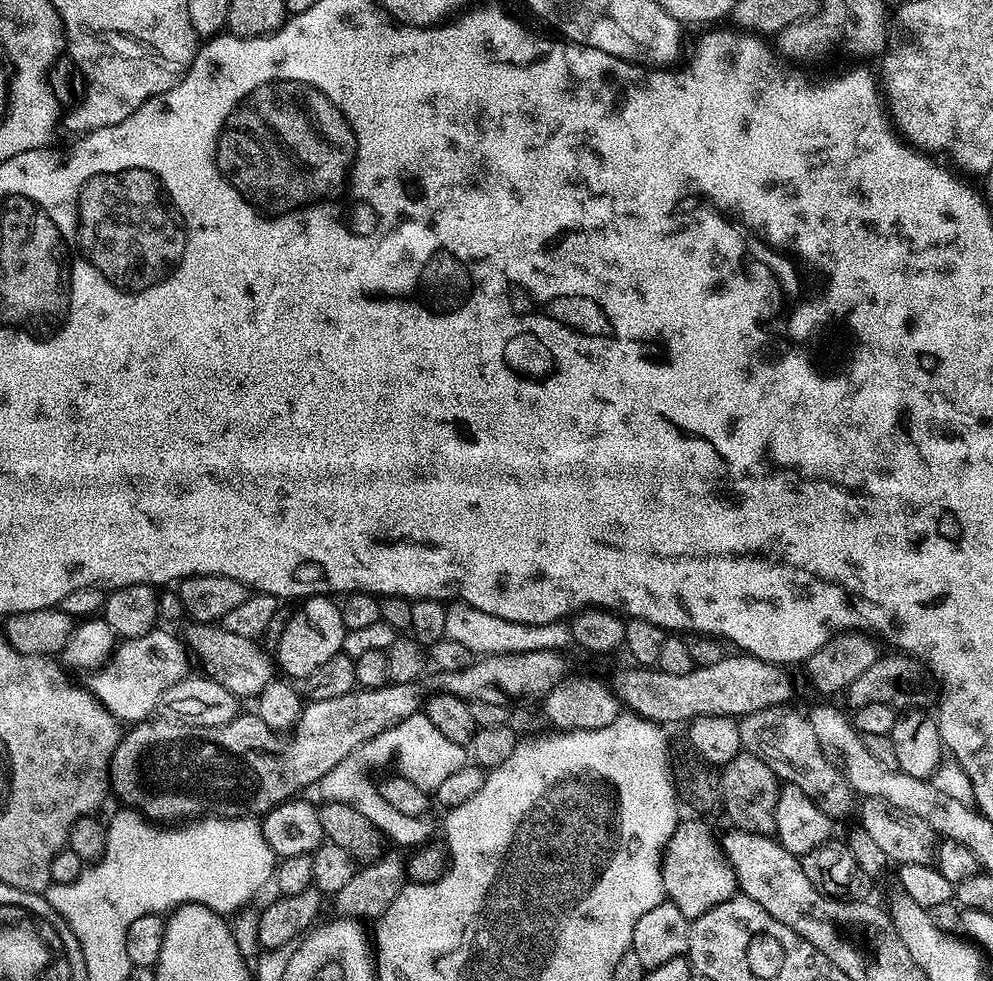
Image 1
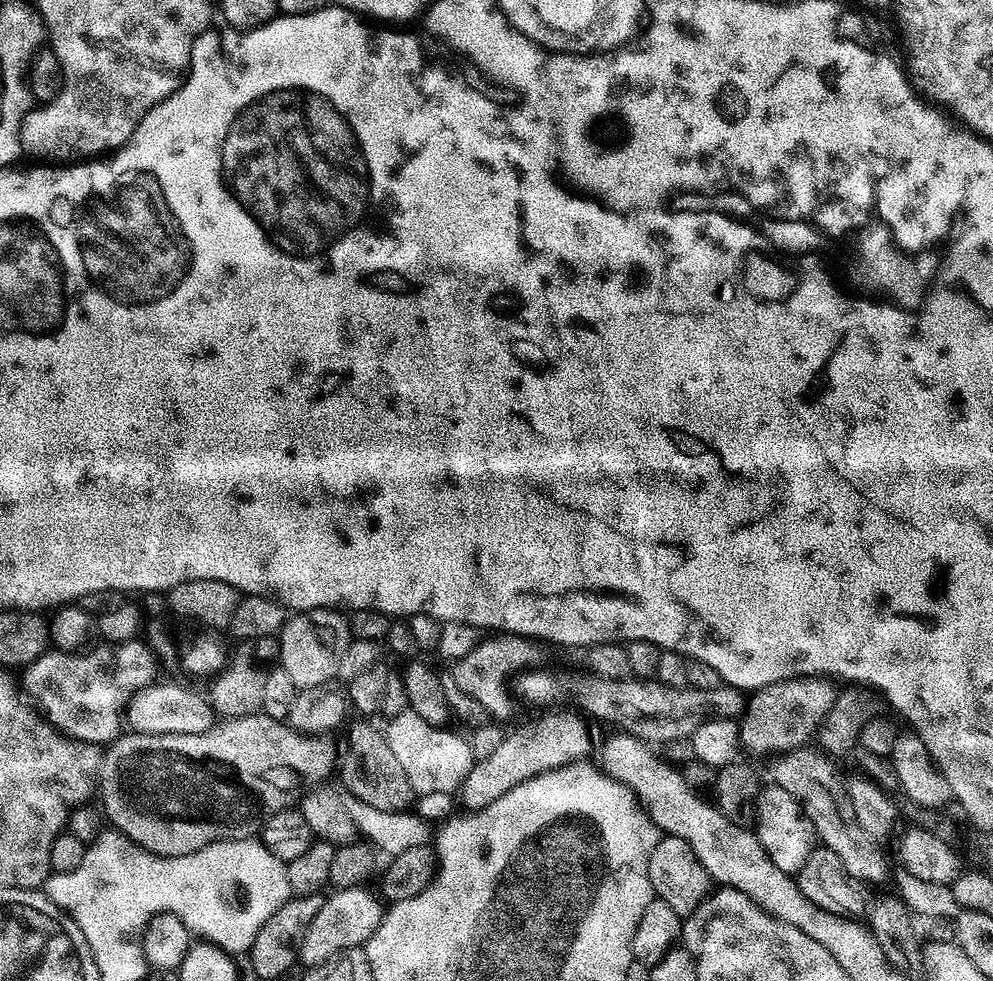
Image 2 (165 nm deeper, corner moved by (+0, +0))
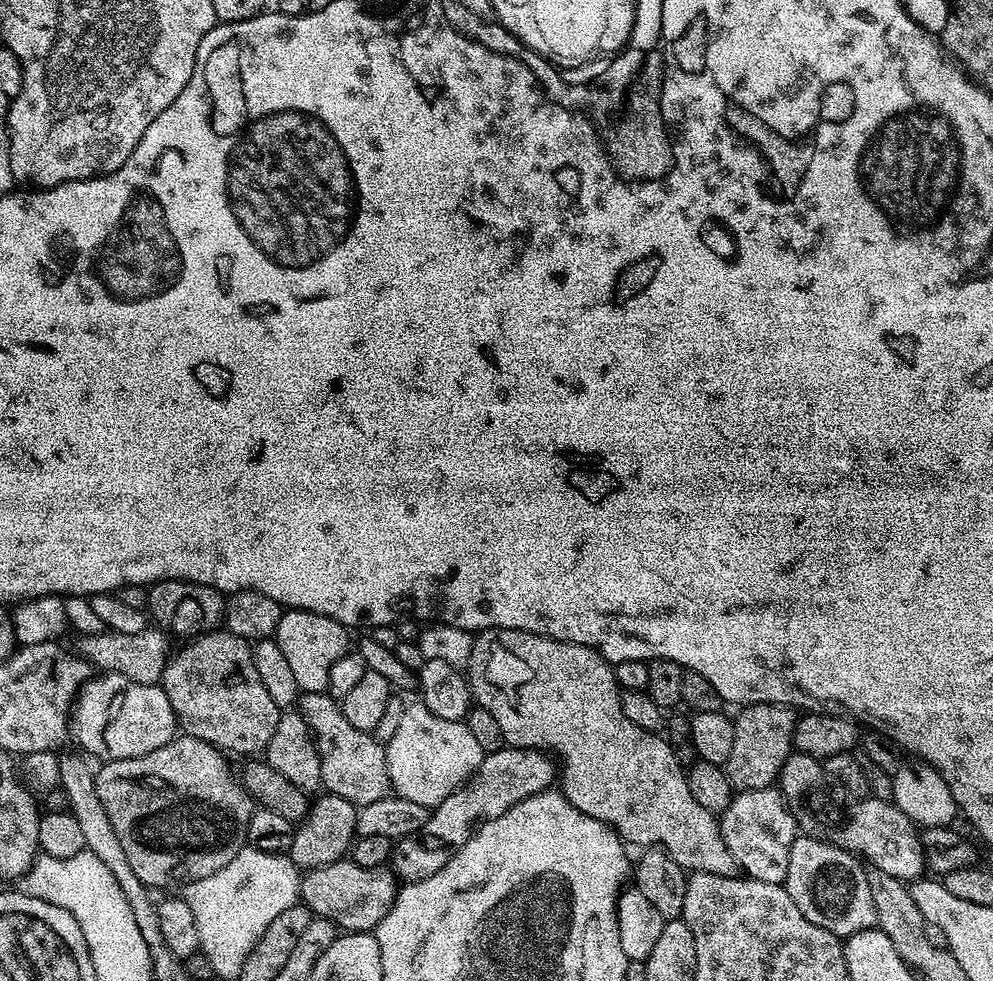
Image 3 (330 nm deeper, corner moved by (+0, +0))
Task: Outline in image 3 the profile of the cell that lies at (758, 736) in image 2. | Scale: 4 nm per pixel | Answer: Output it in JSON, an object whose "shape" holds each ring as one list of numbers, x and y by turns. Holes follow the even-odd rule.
{"shape":[[750,704,734,716,734,747,726,765,728,781,736,792,771,788,780,779,784,763,793,755,792,739,797,709,786,704]]}

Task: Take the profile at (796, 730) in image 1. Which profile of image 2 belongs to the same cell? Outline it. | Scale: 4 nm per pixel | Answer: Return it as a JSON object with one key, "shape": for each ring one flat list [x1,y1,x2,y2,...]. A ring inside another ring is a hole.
{"shape":[[805,746,796,748,771,764,771,783,786,790,786,794,800,803,800,809,814,826,817,841,823,847,834,850,842,866,846,866,846,871,861,884,871,886,882,883,888,876,888,860,880,849,881,841,875,840,866,834,866,830,862,830,862,826,858,826,858,818,854,818,854,806,850,806,850,798,846,794,845,777,840,776,836,769,837,761,815,747]]}

